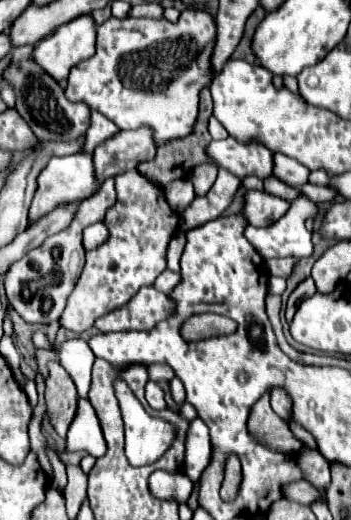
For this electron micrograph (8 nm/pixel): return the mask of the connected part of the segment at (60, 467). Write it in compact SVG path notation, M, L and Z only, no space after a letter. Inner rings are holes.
M47 449L47 453L49 453L49 459L51 459L51 465L53 465L53 487L55 489L63 489L65 487L65 483L67 483L67 475L65 475L65 465L61 463L61 459L51 451L51 449Z

